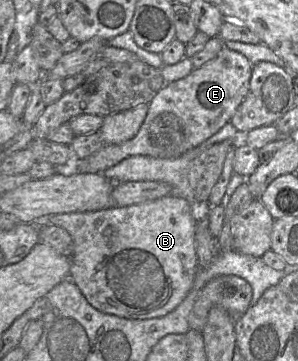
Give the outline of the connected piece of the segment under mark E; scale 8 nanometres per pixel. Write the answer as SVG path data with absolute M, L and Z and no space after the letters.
M226 46L212 60L194 68L186 77L166 83L148 104L148 111L137 134L121 144L104 145L84 159L74 159L73 170L103 173L122 160L143 155L176 158L200 145L228 123L250 88L253 65L241 53Z

